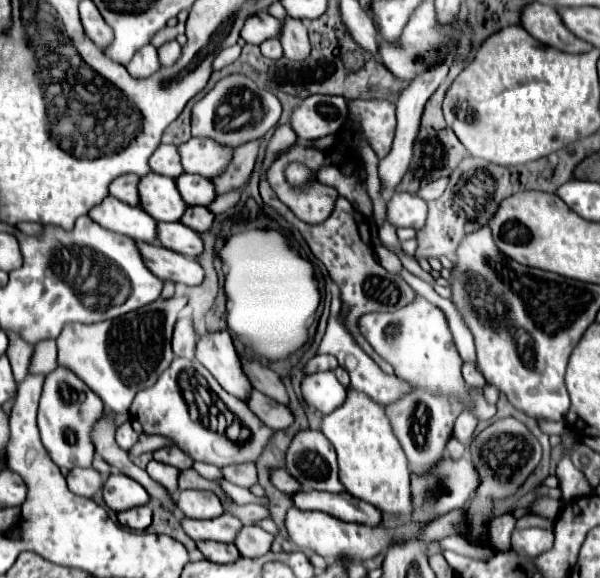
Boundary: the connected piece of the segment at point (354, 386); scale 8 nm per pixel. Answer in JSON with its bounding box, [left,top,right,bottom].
[317,316,409,406]

